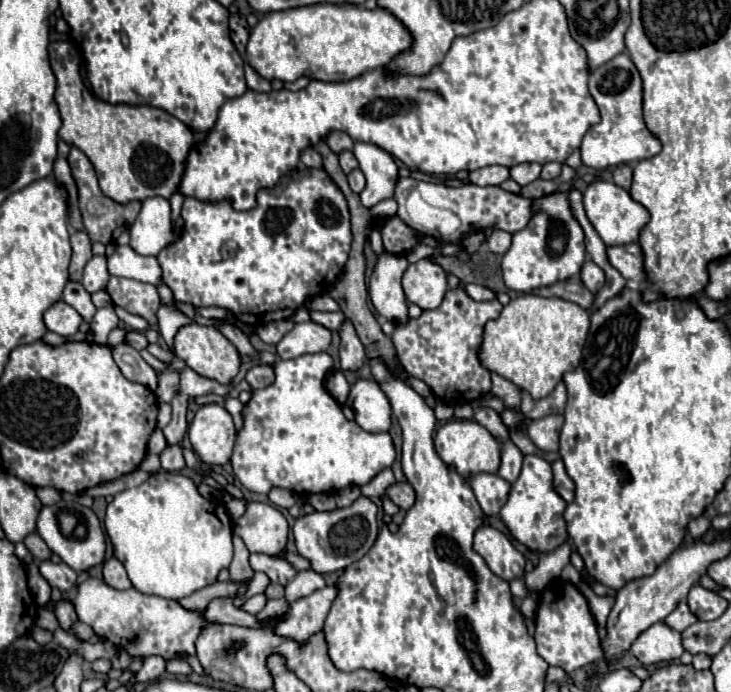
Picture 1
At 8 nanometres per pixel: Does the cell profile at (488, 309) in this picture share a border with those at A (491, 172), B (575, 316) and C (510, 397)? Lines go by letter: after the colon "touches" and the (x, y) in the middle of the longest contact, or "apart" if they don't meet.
A: apart
B: touches (482, 341)
C: touches (490, 380)

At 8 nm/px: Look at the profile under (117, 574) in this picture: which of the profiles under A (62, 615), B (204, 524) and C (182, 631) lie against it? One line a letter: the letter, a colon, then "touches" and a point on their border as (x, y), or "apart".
A: apart
B: touches (123, 566)
C: touches (110, 585)

